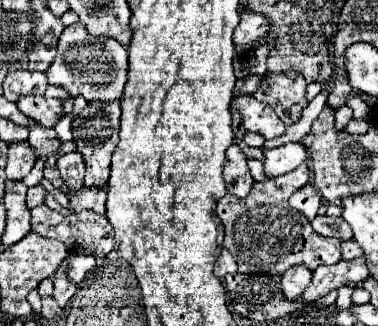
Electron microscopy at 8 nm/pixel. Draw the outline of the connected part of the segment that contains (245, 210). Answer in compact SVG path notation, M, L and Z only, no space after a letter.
M301 164L293 172L271 178L267 182L255 182L245 198L225 194L217 202L217 216L225 226L223 246L237 258L241 274L271 274L283 276L291 266L307 266L315 270L321 264L337 264L341 260L341 240L325 238L313 232L309 220L289 208L287 200L293 192L309 182L309 166Z

